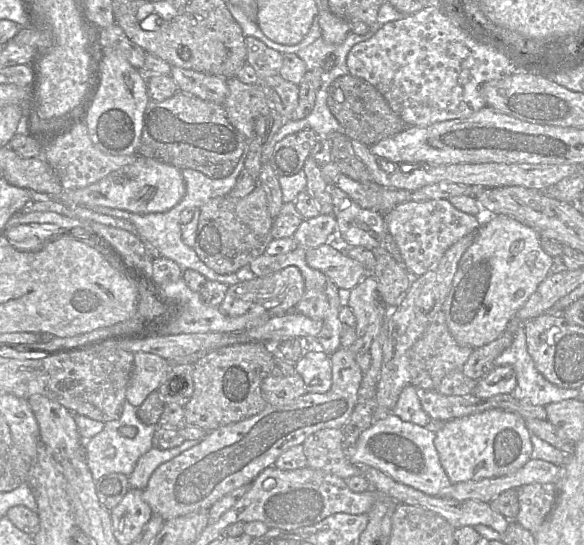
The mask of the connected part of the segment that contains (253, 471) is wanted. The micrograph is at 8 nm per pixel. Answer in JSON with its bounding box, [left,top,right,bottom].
[143,273,389,521]

